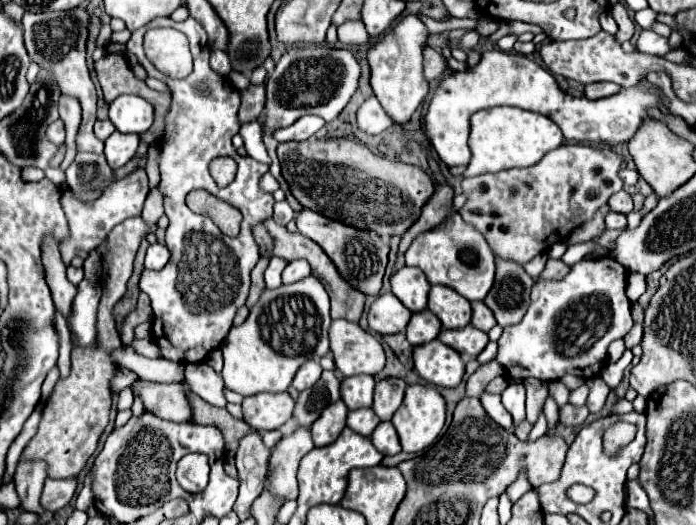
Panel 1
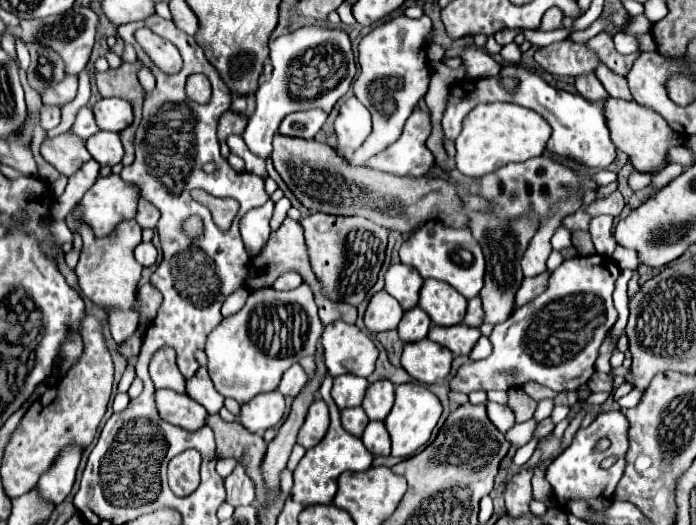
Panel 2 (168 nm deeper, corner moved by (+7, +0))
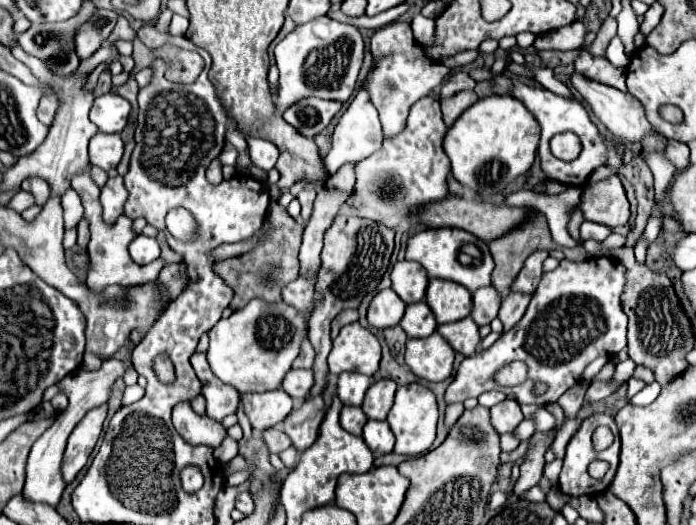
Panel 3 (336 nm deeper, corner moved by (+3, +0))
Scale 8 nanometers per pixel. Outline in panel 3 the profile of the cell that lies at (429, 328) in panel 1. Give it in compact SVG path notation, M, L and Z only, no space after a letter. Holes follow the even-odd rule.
M419 301L415 305L407 305L405 315L399 325L407 333L407 337L427 337L437 329L435 315L431 313L431 309L425 301Z

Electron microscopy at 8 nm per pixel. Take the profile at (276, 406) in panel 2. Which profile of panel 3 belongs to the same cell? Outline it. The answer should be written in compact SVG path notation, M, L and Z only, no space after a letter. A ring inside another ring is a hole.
M273 389L273 391L265 391L265 393L247 393L241 397L241 405L245 415L249 417L249 423L253 429L265 431L267 427L275 427L277 423L281 423L289 413L291 413L291 397L287 397L287 393L283 393L283 389Z

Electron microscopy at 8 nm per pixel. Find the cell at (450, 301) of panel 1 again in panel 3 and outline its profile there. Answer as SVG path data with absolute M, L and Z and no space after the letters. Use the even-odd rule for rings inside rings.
M429 279L425 301L435 313L437 323L459 321L471 313L471 293L447 279Z

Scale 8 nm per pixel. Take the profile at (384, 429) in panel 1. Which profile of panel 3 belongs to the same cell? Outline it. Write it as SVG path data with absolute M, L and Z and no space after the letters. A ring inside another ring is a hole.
M367 421L363 427L363 439L375 457L391 453L395 437L387 421Z

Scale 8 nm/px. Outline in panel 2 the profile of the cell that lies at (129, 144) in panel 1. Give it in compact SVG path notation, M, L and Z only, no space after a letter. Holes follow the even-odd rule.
M95 133L87 139L87 149L99 165L117 165L123 159L123 145L119 133Z

